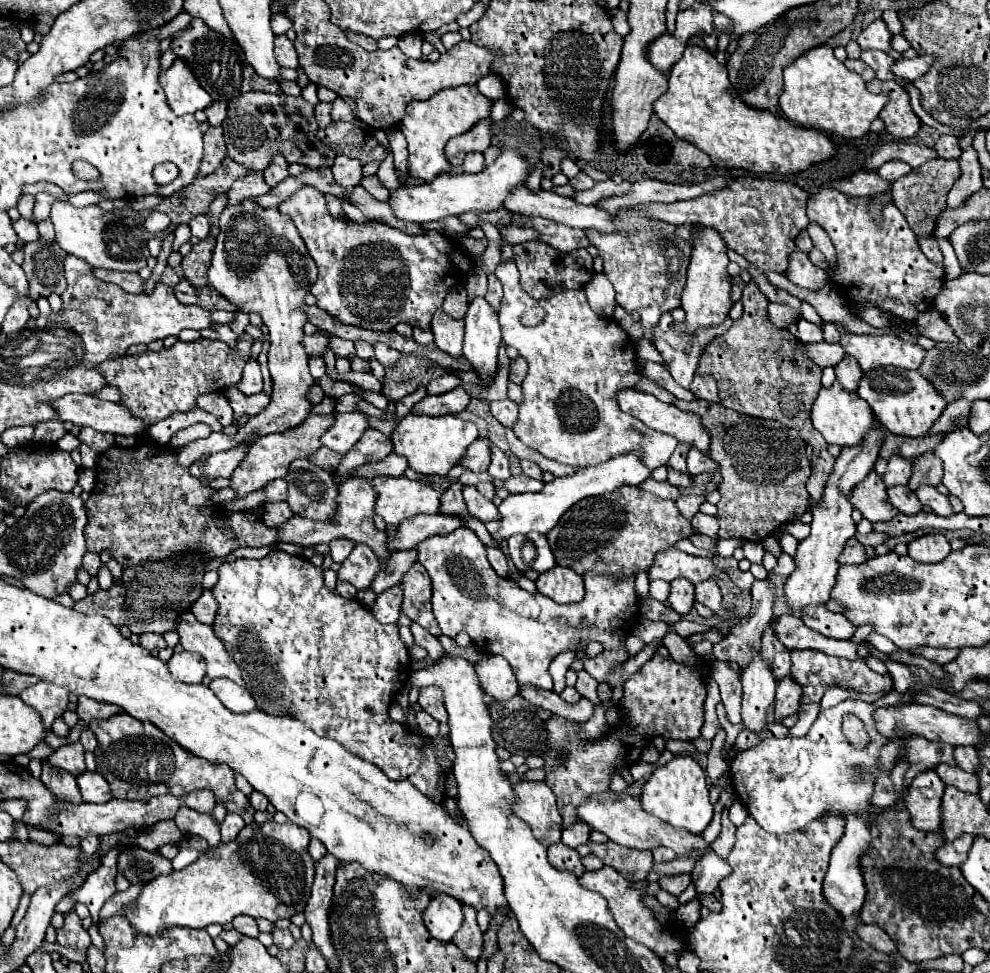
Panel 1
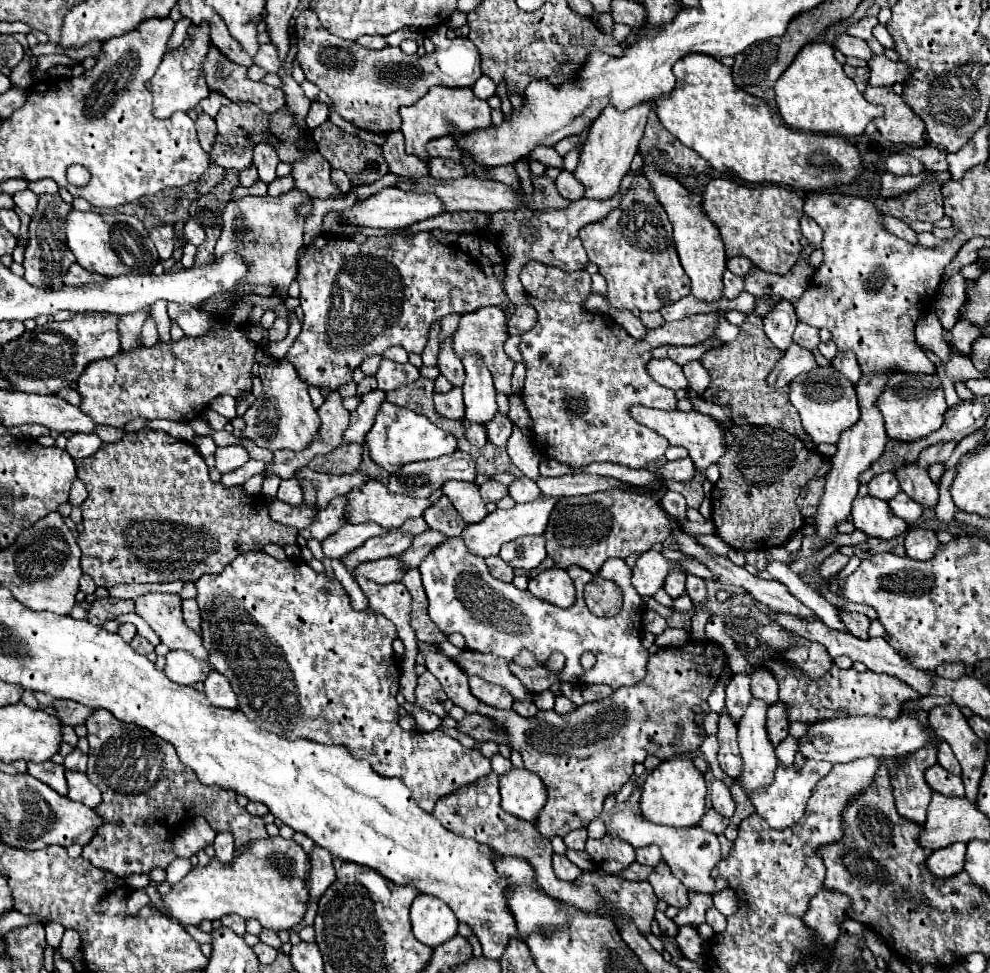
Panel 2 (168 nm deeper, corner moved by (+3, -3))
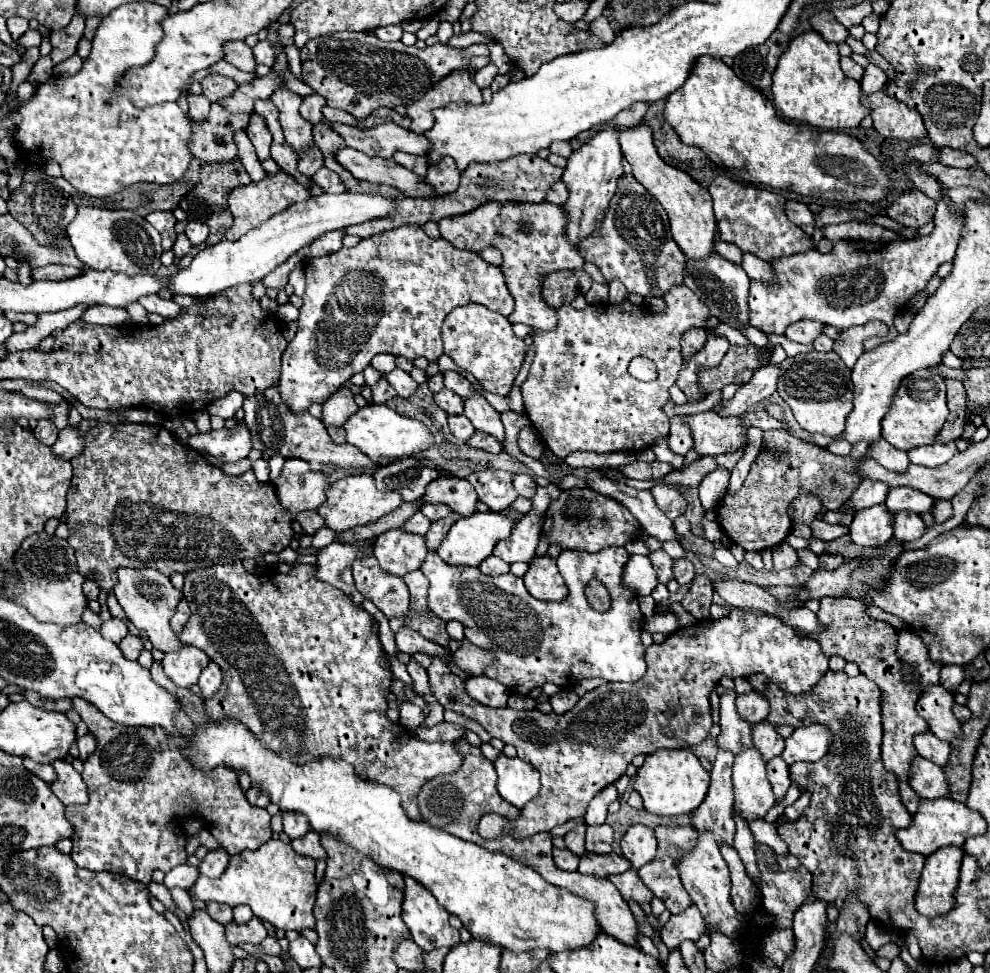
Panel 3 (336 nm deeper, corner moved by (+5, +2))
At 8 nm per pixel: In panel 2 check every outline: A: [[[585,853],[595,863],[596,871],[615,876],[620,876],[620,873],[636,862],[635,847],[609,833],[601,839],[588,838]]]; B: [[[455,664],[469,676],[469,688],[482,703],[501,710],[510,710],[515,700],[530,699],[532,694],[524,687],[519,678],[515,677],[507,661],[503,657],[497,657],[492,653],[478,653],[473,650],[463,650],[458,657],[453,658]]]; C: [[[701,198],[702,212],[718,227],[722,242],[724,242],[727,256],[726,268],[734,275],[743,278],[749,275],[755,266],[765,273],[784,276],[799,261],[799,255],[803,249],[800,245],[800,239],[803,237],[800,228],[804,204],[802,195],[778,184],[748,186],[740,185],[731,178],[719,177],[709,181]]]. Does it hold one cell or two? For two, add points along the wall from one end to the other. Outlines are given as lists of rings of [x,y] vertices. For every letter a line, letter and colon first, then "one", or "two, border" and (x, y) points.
A: one
B: two, border (469, 676), (476, 675), (484, 680), (498, 684), (514, 700)
C: two, border (727, 258), (738, 255), (745, 256), (755, 265)

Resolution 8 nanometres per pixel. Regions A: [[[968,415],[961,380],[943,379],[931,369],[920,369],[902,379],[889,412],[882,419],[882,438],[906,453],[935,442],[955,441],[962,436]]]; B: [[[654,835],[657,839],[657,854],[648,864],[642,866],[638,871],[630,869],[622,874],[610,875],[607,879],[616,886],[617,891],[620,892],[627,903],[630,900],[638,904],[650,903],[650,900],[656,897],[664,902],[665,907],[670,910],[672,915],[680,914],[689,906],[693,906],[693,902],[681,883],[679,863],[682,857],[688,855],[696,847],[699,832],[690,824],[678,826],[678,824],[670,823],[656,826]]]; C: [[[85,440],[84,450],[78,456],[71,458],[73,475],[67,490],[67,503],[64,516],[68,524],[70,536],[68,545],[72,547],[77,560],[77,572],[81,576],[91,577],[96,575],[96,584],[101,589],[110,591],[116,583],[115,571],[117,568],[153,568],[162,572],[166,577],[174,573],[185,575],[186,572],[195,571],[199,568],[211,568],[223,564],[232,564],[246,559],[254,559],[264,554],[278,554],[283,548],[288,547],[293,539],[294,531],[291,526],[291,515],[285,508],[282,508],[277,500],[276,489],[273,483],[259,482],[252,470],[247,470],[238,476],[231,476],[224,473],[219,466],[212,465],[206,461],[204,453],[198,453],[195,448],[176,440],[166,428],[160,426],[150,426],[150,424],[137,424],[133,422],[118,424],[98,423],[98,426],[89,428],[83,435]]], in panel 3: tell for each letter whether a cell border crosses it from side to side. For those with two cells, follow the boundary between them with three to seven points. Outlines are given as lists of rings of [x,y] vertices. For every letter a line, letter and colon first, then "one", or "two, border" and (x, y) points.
A: two, border (945, 379), (948, 415), (936, 434), (935, 441)
B: two, border (637, 871), (637, 876), (651, 891), (653, 896)
C: one

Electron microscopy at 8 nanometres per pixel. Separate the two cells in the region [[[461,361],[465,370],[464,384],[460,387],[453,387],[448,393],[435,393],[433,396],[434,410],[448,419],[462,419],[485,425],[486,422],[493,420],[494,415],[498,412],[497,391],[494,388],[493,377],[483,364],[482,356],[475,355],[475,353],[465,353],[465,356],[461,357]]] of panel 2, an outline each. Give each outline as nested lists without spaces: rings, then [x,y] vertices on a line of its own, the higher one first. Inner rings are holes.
[[[465,353],[461,357],[465,370],[462,384],[465,405],[465,421],[485,425],[498,412],[497,391],[493,377],[483,364],[483,357],[475,353]]]
[[[453,387],[448,393],[435,393],[434,410],[448,419],[465,420],[465,405],[462,387]]]

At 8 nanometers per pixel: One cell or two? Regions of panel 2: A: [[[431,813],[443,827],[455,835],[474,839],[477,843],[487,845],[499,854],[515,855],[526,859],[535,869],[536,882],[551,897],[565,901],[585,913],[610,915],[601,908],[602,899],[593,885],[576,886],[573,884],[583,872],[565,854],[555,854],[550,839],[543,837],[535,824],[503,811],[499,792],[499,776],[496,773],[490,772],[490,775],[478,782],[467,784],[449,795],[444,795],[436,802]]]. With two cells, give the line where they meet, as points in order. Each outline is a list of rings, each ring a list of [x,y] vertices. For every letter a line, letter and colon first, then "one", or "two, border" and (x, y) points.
A: two, border (554, 853), (551, 856), (553, 871), (562, 880), (572, 882)

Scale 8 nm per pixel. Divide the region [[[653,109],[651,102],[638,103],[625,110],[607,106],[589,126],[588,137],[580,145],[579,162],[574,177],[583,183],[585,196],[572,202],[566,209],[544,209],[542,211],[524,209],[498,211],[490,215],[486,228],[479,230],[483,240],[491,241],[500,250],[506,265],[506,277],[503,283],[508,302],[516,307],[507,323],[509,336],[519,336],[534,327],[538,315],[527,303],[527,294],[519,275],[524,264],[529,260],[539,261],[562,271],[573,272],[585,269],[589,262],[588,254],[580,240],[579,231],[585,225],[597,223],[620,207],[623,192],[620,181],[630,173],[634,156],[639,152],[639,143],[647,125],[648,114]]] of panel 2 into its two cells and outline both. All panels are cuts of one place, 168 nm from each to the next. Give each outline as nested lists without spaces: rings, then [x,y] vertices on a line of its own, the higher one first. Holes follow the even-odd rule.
[[[651,102],[638,103],[625,110],[607,106],[589,126],[588,137],[580,145],[579,162],[574,177],[583,183],[585,196],[605,200],[621,192],[620,181],[630,173],[634,156],[639,152],[639,143],[647,125],[648,114],[653,109]]]
[[[622,191],[605,200],[595,200],[584,196],[582,199],[572,202],[572,206],[566,209],[498,211],[498,213],[490,215],[489,223],[486,228],[479,230],[478,235],[483,240],[491,241],[496,245],[502,254],[503,263],[506,265],[506,277],[502,286],[508,302],[513,302],[516,307],[507,323],[509,336],[527,333],[534,327],[538,319],[535,309],[527,303],[527,294],[519,279],[524,264],[529,260],[534,260],[558,267],[566,272],[585,269],[589,259],[582,240],[580,240],[580,229],[590,223],[601,221],[614,209],[620,207],[622,197]]]

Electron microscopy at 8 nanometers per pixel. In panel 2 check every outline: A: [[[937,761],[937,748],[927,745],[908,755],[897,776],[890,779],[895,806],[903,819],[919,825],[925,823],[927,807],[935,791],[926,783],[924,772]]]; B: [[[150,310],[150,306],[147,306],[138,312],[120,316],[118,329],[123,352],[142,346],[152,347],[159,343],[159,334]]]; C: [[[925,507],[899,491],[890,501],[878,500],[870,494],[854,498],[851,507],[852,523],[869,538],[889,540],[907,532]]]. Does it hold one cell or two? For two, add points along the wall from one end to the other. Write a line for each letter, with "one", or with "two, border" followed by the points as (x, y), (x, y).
A: one
B: two, border (149, 315), (143, 322), (140, 331), (141, 343), (143, 345)
C: two, border (887, 502), (890, 511), (895, 516), (901, 518), (908, 526)

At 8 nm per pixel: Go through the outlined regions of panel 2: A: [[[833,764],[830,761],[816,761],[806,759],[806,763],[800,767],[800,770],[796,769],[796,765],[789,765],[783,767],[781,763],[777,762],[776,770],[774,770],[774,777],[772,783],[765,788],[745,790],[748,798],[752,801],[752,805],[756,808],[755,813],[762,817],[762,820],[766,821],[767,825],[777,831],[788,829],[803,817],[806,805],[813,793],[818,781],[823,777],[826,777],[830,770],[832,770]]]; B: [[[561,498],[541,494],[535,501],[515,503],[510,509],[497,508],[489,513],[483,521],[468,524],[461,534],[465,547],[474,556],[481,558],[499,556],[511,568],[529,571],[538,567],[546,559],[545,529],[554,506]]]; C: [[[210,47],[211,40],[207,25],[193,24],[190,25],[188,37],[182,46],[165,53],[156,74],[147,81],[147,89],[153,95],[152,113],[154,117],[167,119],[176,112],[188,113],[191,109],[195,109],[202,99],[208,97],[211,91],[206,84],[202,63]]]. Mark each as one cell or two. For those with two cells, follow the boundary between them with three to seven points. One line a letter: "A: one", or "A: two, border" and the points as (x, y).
A: one
B: two, border (544, 534), (525, 535), (510, 540), (499, 549), (499, 555)
C: one

